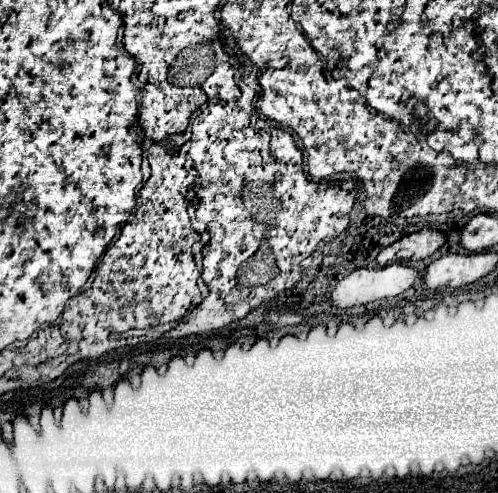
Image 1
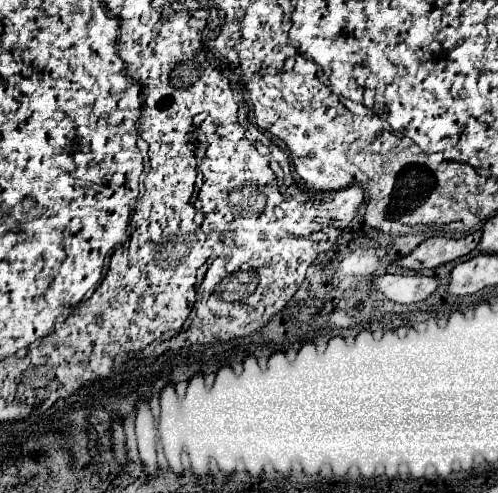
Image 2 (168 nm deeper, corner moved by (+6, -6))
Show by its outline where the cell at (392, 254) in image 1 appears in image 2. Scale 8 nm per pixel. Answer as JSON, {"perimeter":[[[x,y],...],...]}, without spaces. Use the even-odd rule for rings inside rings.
{"perimeter":[[[481,231],[469,233],[463,239],[445,239],[445,237],[431,237],[425,243],[421,243],[411,255],[401,257],[397,263],[407,269],[433,269],[439,265],[445,265],[449,261],[455,261],[463,255],[469,255],[481,239]]]}

